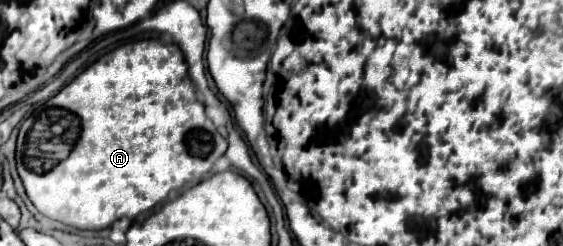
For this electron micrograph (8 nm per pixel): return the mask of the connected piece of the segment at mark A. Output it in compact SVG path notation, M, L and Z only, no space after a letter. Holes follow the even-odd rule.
M146 38L146 40L128 42L124 46L118 46L112 52L104 54L92 66L88 66L82 74L78 74L70 84L66 84L56 96L52 96L46 104L42 104L38 108L38 112L32 118L28 118L22 124L22 128L20 128L18 148L16 148L16 164L18 164L18 174L20 174L22 182L24 182L26 194L32 200L32 204L38 208L38 212L42 212L44 216L48 216L52 220L58 220L62 224L68 224L68 226L74 226L74 228L80 228L80 230L102 230L102 228L112 226L120 218L130 218L132 220L140 212L154 208L158 202L166 200L166 196L172 190L182 188L186 182L202 180L202 176L212 170L214 162L220 156L224 156L226 148L228 148L226 138L218 134L218 130L214 128L212 120L204 112L204 104L198 102L198 98L196 98L196 90L194 90L192 80L188 76L188 64L186 64L184 54L180 52L180 48L176 44L172 44L172 42L164 44L160 40ZM48 160L56 160L56 162L46 172Z

